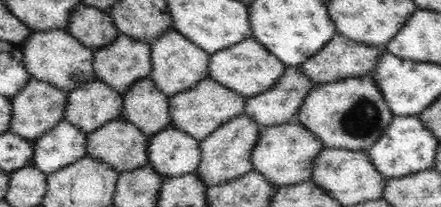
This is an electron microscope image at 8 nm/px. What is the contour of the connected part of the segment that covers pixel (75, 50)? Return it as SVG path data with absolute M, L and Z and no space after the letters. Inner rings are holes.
M65 29L32 31L27 39L22 43L23 63L36 80L66 91L71 91L95 80L93 50L82 45Z

